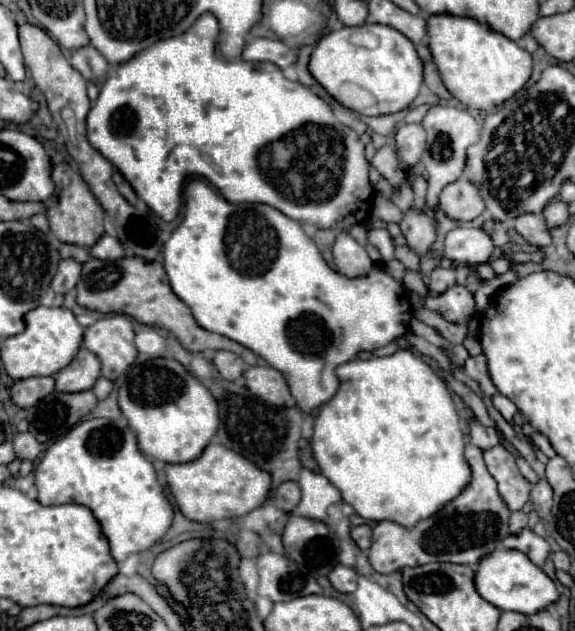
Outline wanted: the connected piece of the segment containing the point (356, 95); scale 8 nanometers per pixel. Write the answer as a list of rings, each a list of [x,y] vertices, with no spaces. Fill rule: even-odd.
[[[363,25],[359,29],[343,27],[327,33],[311,53],[309,73],[335,101],[361,115],[387,115],[409,107],[423,83],[423,63],[413,43],[403,33],[387,25]],[[365,31],[377,37],[377,45],[371,49],[353,45],[351,41],[353,33]]]

